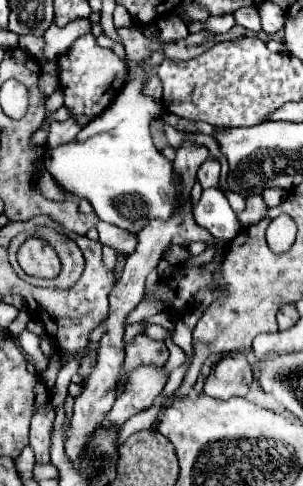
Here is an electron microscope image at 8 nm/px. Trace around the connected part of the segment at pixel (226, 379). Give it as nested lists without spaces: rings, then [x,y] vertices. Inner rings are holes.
[[[232,352],[224,356],[206,378],[204,392],[212,398],[230,398],[230,396],[246,396],[252,384],[252,368],[248,356],[242,352]]]

